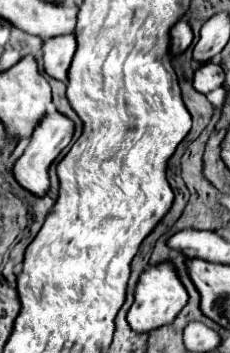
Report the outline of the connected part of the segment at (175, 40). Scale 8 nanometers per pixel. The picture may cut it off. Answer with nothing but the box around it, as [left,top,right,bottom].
[170,21,192,55]

